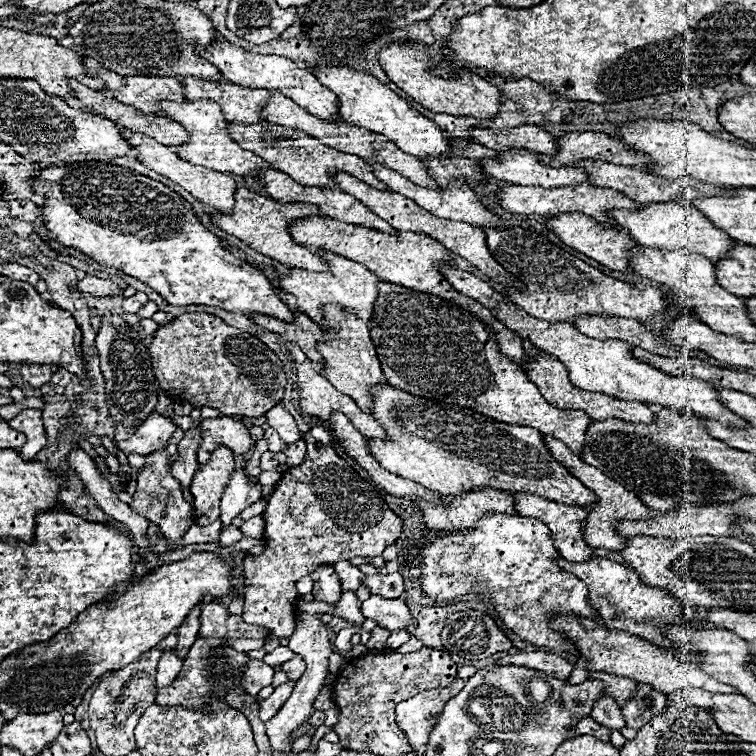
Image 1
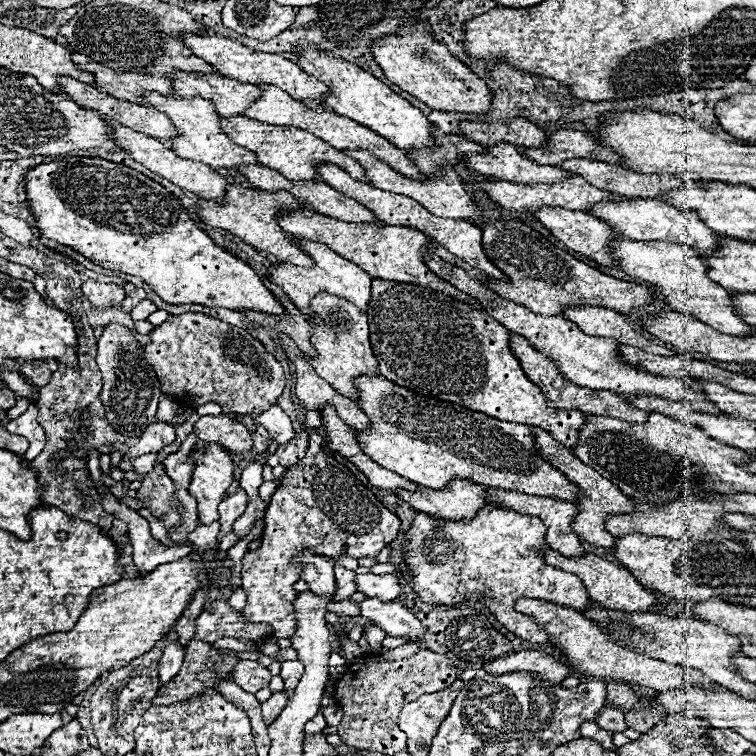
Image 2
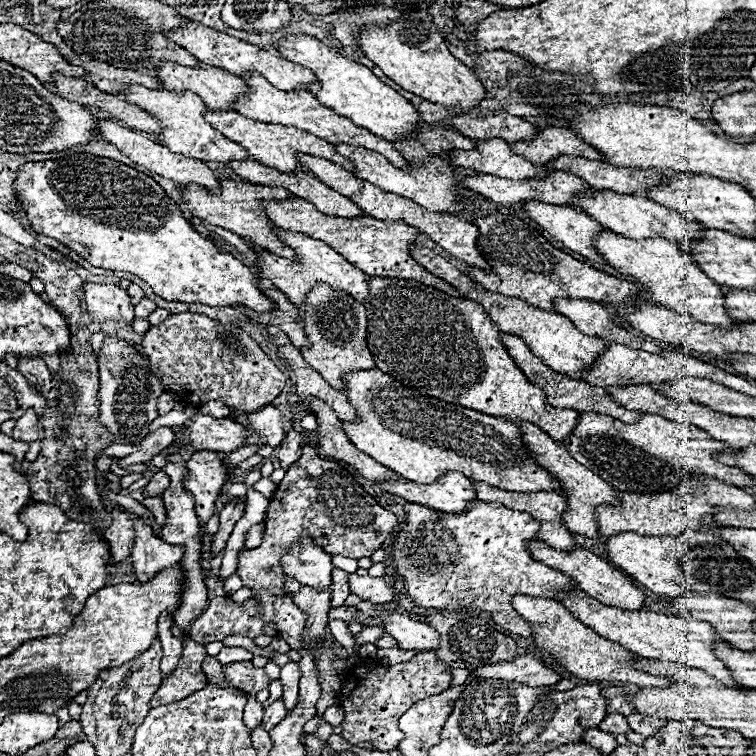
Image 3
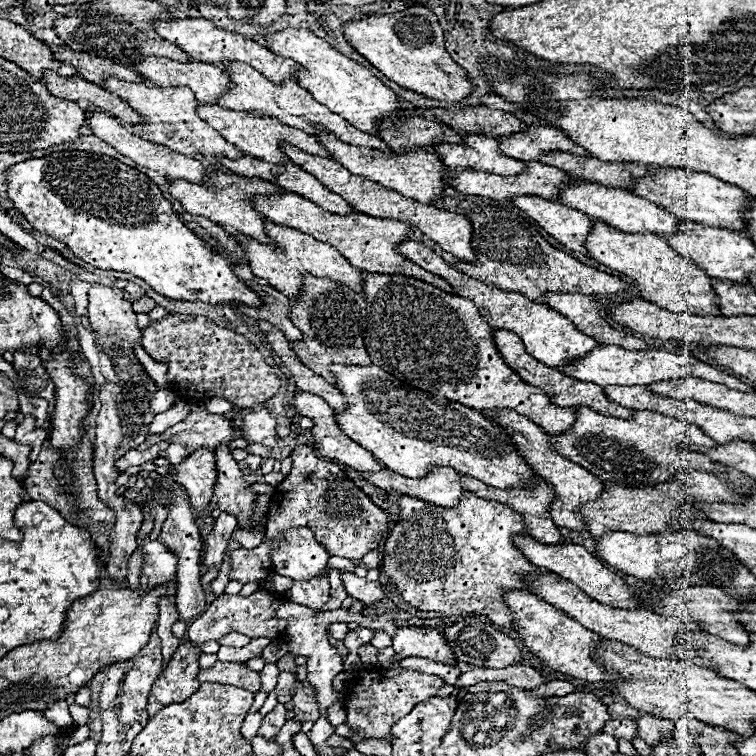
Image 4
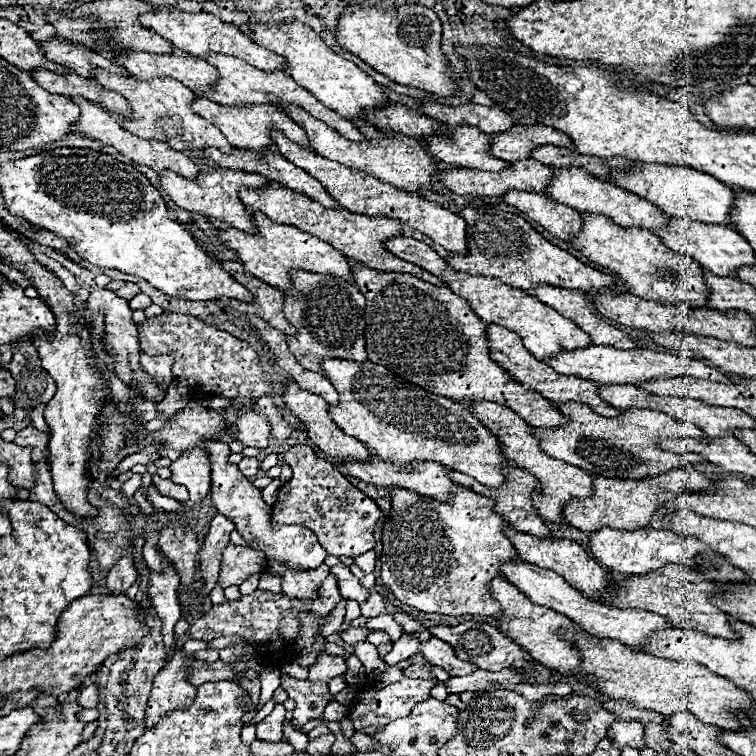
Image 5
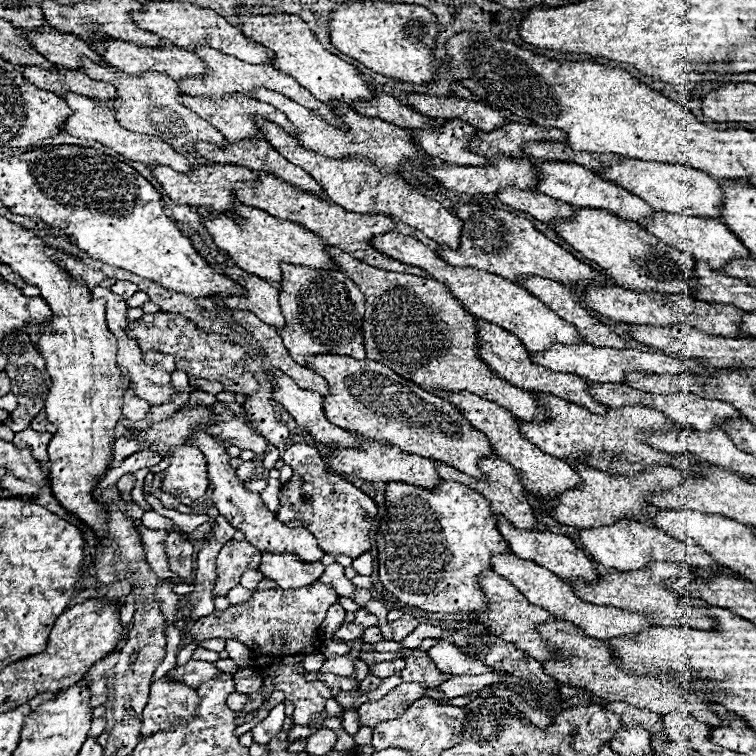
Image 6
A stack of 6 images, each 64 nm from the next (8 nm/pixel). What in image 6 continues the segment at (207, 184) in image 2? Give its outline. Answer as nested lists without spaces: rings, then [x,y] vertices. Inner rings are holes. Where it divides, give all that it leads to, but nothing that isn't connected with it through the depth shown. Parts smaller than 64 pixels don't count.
[[[60,94],[68,106],[72,106],[72,118],[68,118],[68,122],[64,122],[64,132],[68,132],[70,136],[76,138],[84,138],[84,140],[96,140],[102,142],[104,146],[116,150],[118,154],[122,154],[128,160],[134,162],[144,162],[144,164],[158,164],[158,166],[168,166],[176,172],[188,174],[190,172],[190,164],[188,160],[178,154],[176,150],[172,150],[170,144],[166,144],[164,140],[156,138],[156,136],[144,136],[138,132],[130,132],[126,128],[122,128],[116,118],[114,118],[114,108],[112,108],[112,100],[98,100],[98,98],[84,98],[80,94]]]

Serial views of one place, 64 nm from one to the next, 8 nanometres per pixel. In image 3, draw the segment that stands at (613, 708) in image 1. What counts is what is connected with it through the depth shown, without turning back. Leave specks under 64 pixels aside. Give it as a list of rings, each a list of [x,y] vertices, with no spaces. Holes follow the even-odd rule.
[[[608,714],[600,722],[600,730],[608,730],[610,734],[626,734],[626,732],[630,732],[630,726],[622,714]]]

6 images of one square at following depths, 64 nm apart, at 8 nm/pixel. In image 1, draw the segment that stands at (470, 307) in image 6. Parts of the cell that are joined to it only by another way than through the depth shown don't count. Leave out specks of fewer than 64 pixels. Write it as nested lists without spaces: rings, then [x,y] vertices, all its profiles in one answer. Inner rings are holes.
[[[442,264],[440,274],[444,274],[444,278],[458,292],[478,300],[482,306],[492,310],[494,318],[500,320],[504,326],[518,332],[524,340],[530,340],[538,350],[544,350],[546,354],[556,356],[566,366],[572,384],[582,388],[582,390],[604,392],[604,394],[610,394],[610,396],[620,398],[620,400],[638,400],[644,404],[660,404],[666,408],[680,408],[682,410],[682,408],[690,406],[690,410],[694,410],[698,416],[714,418],[714,420],[722,422],[724,426],[730,426],[730,428],[732,426],[736,426],[736,428],[748,426],[748,422],[744,422],[744,418],[736,416],[726,406],[722,406],[722,402],[716,398],[716,390],[708,382],[702,382],[698,378],[688,378],[688,376],[682,376],[682,378],[666,376],[666,374],[654,370],[652,366],[642,364],[636,358],[632,358],[632,354],[630,354],[632,346],[622,342],[622,340],[588,338],[582,332],[578,332],[578,328],[570,322],[544,322],[540,318],[532,318],[528,312],[520,310],[520,306],[516,306],[514,302],[504,298],[500,292],[490,288],[486,282],[482,282],[480,278],[476,278],[464,270]]]

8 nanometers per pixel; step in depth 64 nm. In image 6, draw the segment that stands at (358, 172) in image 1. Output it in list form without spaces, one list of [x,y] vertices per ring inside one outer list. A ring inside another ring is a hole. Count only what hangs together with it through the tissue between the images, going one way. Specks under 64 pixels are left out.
[[[180,94],[178,100],[180,100],[180,104],[184,104],[186,108],[190,108],[192,112],[200,114],[200,118],[204,118],[204,120],[208,120],[212,126],[216,126],[216,128],[224,134],[224,138],[230,140],[230,142],[234,142],[234,140],[244,140],[244,138],[262,138],[262,136],[260,136],[262,132],[260,132],[260,130],[256,128],[256,124],[252,122],[254,116],[262,116],[262,118],[266,118],[266,120],[272,120],[272,122],[280,124],[288,134],[298,136],[298,130],[294,128],[294,124],[288,122],[288,118],[286,118],[280,110],[276,110],[276,108],[272,108],[272,106],[256,100],[256,98],[250,98],[250,96],[246,96],[246,94],[232,94],[232,96],[220,98],[220,100],[216,100],[216,98],[196,98],[196,96],[190,96],[190,94]]]

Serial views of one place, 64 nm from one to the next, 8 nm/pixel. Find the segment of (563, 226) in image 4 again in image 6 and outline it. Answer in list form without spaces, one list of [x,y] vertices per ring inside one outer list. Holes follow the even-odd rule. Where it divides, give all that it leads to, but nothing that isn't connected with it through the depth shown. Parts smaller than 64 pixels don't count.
[[[506,186],[498,190],[498,198],[522,212],[532,214],[536,220],[542,220],[550,224],[556,218],[570,218],[572,216],[572,206],[568,202],[560,202],[556,198],[548,198],[546,194],[540,192],[530,192],[530,190],[520,190],[514,186]]]

